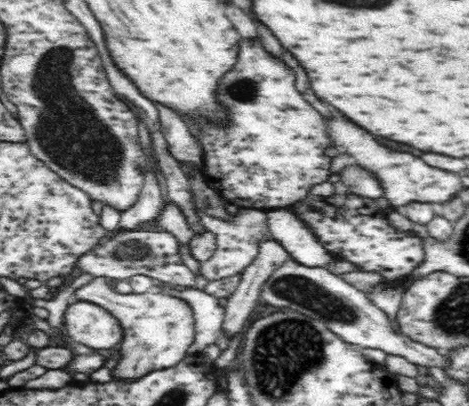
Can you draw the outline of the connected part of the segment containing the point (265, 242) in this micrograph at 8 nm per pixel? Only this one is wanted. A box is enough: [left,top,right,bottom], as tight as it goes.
[222,237,292,337]

